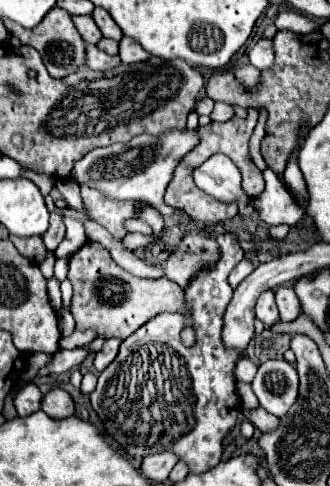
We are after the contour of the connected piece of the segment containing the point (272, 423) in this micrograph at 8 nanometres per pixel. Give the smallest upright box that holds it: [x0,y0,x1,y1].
[244,407,280,431]

